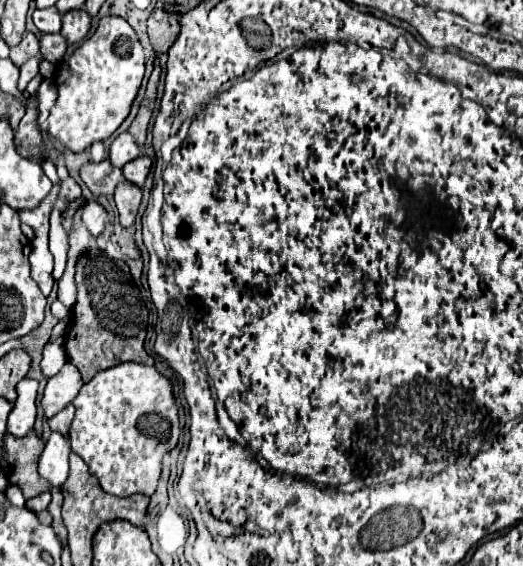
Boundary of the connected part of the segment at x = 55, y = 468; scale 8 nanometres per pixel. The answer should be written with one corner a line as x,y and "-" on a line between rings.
52,432
42,452
38,472
56,488
60,488
68,478
68,454
70,446
66,436
60,432

